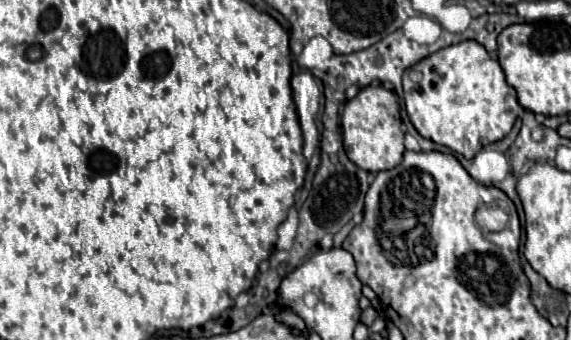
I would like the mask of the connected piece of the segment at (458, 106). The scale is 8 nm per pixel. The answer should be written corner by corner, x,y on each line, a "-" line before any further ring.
475,40
441,48
415,62
403,76
403,92
409,120
417,132
465,158
473,158
483,146
505,138
517,120
515,90
507,84
499,62

